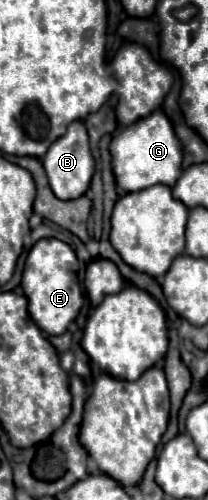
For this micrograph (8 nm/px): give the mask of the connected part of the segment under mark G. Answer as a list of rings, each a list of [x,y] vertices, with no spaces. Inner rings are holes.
[[[154,110],[144,120],[136,120],[136,124],[130,124],[124,130],[116,132],[110,140],[110,154],[112,154],[112,170],[120,192],[136,192],[156,184],[166,186],[176,184],[182,172],[184,148],[168,116],[162,110]]]

